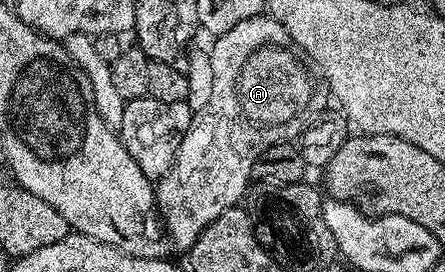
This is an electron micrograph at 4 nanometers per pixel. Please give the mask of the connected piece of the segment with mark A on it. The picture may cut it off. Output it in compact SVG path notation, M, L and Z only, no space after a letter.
M260 16L250 18L249 20L241 20L241 24L229 28L229 32L218 35L212 42L215 43L209 46L209 53L211 55L211 63L213 64L213 93L211 93L209 101L206 102L205 108L201 108L192 117L189 132L185 132L185 140L181 140L181 148L177 148L177 156L173 160L173 168L169 168L169 172L165 177L158 179L155 186L155 200L159 217L165 223L165 230L169 235L170 245L174 249L176 246L177 249L183 250L183 252L190 251L191 245L197 240L197 236L201 236L201 232L205 232L205 228L209 228L209 224L213 224L213 220L217 220L217 216L221 216L221 212L240 205L244 201L242 198L243 193L247 190L247 181L252 181L255 164L263 157L268 148L280 144L294 143L299 135L311 123L316 122L320 114L328 109L327 102L329 103L327 82L323 79L319 67L296 44L293 36L289 36L289 32L285 32L285 28L281 28L281 24L275 18Z

